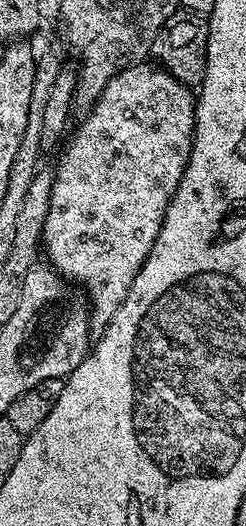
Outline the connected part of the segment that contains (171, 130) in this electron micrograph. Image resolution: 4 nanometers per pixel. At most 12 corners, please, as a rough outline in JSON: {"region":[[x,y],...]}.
{"region":[[154,63],[53,166],[41,248],[105,333],[160,235],[196,97]]}

